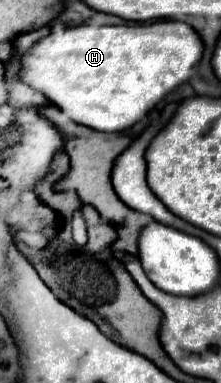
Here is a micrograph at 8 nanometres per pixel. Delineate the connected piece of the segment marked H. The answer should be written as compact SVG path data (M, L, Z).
M157 21L149 25L79 25L63 33L51 33L21 57L23 81L63 109L73 121L95 131L115 133L133 127L175 87L187 83L203 57L203 41L193 27L181 21Z

